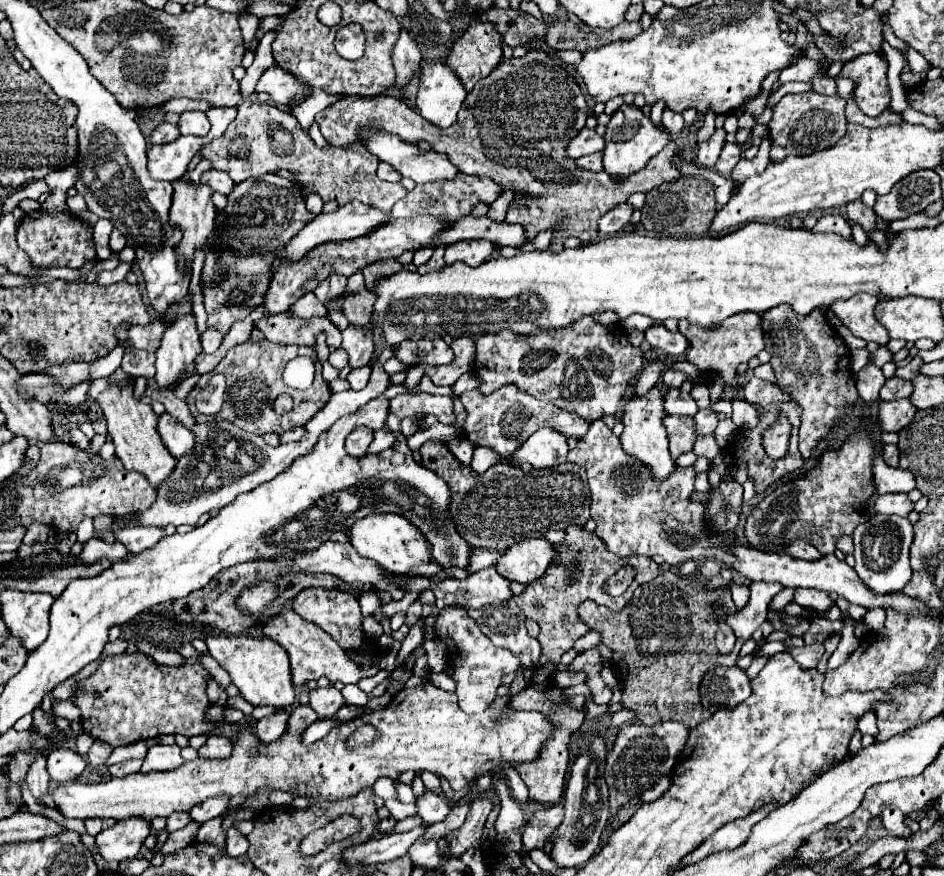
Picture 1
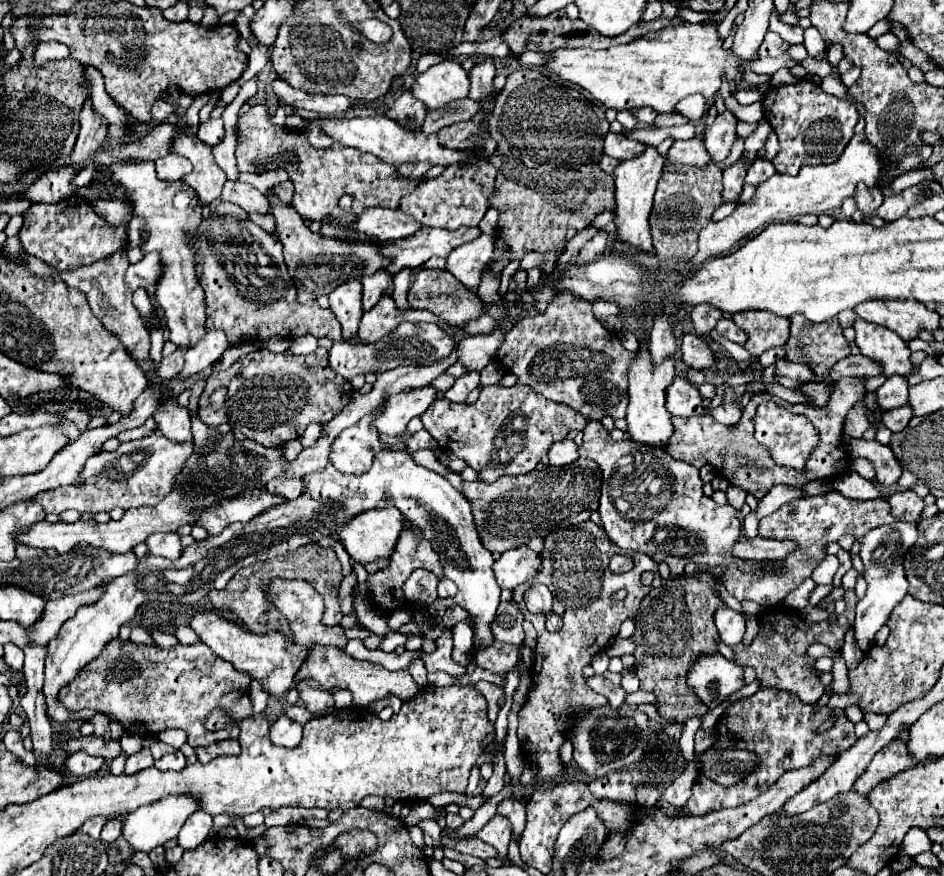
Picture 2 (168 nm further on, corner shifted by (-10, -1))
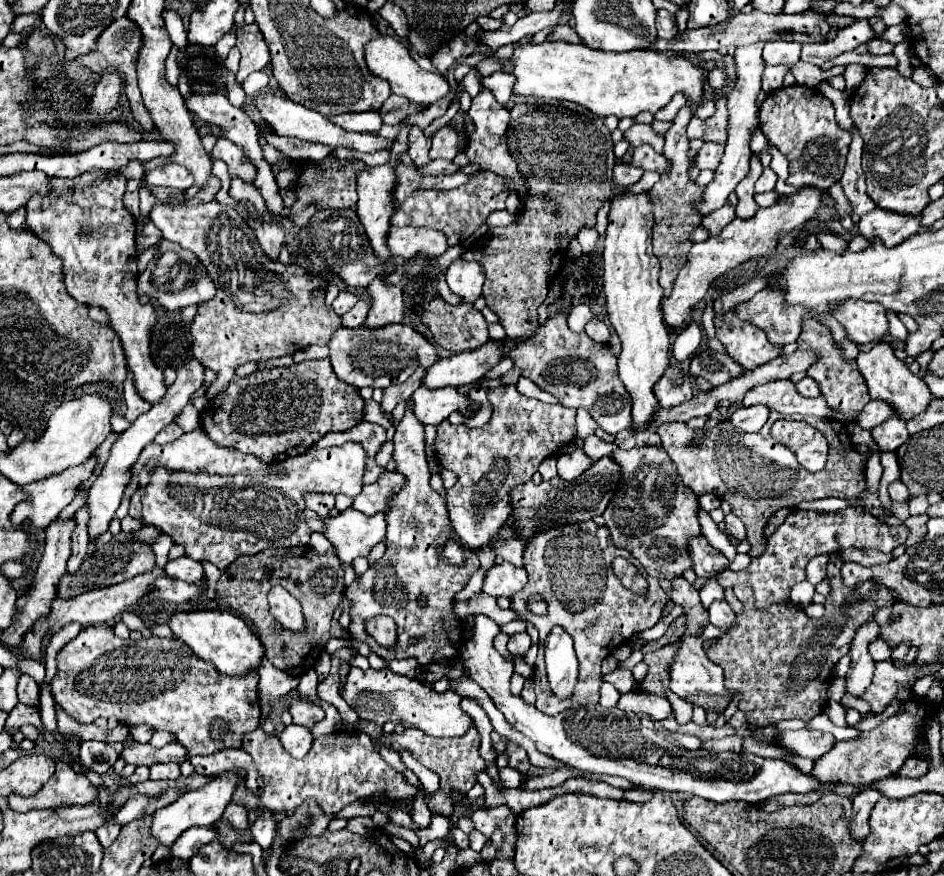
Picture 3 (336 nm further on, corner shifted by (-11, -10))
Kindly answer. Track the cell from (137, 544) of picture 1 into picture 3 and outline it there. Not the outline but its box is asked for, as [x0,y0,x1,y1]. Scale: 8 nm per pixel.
[164,556,204,584]

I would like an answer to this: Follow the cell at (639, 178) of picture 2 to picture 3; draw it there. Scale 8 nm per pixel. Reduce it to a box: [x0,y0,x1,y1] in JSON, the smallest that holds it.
[604,190,670,428]

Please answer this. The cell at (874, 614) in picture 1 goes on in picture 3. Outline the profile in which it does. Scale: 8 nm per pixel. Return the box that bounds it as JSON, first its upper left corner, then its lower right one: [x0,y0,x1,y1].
[870,638,892,660]

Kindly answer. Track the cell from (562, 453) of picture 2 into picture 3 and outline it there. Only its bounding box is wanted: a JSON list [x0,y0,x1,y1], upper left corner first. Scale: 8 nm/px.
[558,450,592,480]

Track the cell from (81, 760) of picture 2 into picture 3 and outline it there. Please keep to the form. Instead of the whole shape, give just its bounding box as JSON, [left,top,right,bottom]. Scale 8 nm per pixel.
[78,742,118,776]

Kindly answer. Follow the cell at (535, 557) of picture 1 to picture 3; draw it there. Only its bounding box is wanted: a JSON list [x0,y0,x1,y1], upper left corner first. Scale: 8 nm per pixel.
[482,562,528,596]

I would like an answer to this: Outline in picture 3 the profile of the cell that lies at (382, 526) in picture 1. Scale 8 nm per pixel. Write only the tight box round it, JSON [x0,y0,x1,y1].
[324,508,386,564]

